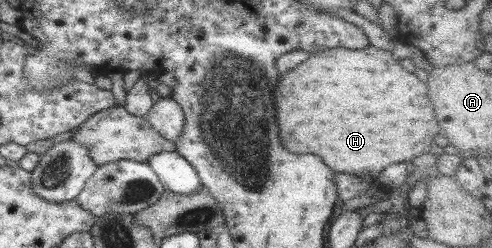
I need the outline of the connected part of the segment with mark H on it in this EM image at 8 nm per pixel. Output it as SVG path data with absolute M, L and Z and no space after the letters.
M371 45L362 50L340 47L311 54L306 62L282 74L274 102L284 148L294 154L318 154L334 172L356 176L378 174L390 164L406 162L428 152L428 144L432 144L440 126L436 126L432 102L424 96L428 88L400 63L390 51Z

